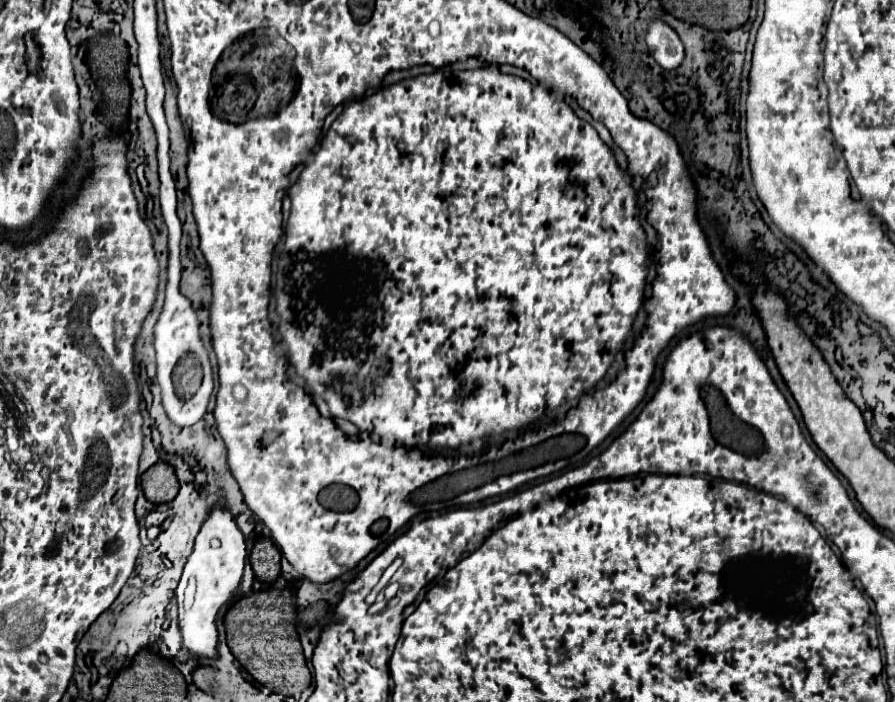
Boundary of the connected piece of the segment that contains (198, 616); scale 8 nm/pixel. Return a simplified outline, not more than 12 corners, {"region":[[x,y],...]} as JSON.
{"region":[[212,509],[176,587],[182,645],[218,659],[246,541]]}

